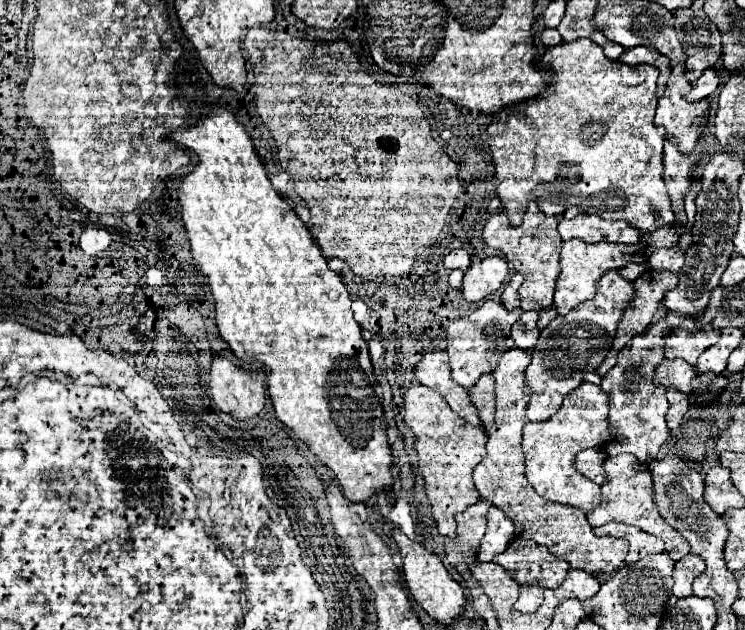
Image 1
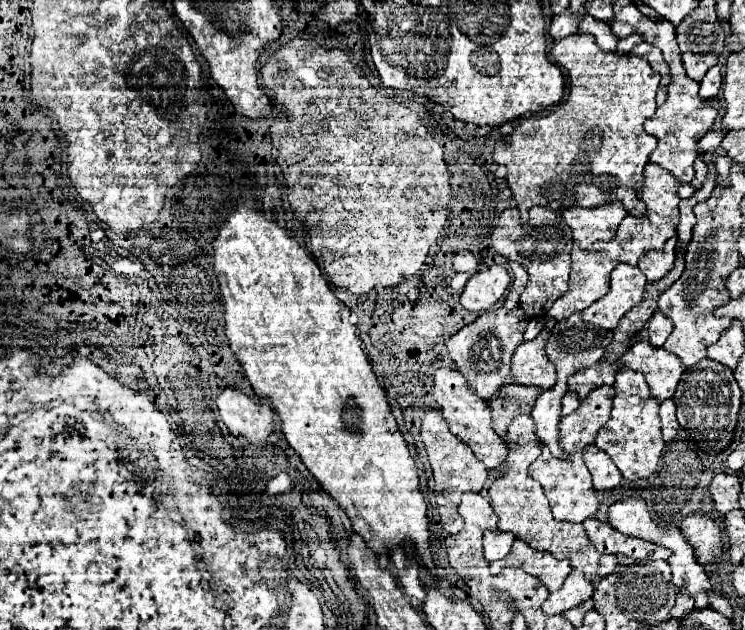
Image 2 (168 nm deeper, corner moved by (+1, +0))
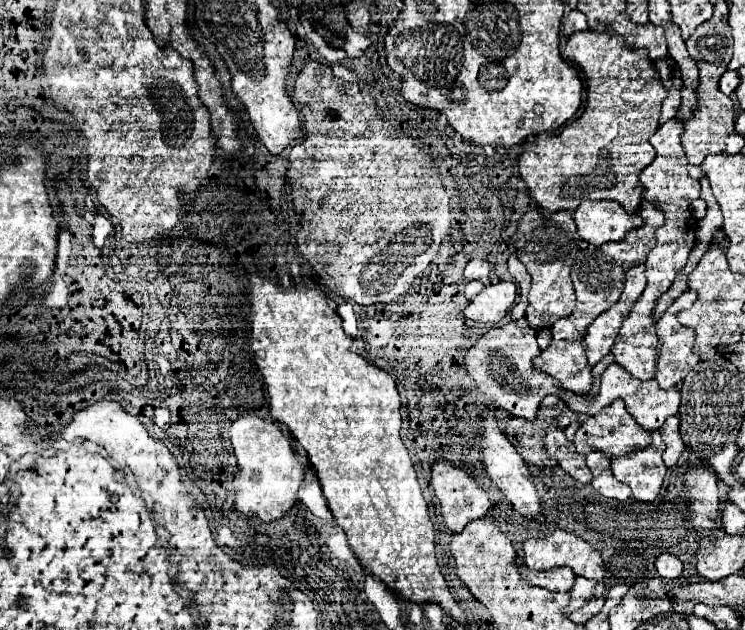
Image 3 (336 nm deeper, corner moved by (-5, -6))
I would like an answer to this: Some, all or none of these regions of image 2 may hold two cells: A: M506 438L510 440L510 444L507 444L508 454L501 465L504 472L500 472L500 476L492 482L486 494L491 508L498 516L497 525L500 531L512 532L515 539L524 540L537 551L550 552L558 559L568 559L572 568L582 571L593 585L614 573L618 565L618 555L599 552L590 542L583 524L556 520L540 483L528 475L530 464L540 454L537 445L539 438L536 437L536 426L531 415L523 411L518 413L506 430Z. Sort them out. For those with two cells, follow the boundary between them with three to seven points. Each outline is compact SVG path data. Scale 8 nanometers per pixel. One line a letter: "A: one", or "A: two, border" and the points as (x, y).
A: one

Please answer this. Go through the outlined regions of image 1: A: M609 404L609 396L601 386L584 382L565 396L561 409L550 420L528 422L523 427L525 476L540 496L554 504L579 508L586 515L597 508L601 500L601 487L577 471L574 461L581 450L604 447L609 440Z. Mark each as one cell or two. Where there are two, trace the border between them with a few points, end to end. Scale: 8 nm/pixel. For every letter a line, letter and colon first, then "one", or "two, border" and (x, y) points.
A: one

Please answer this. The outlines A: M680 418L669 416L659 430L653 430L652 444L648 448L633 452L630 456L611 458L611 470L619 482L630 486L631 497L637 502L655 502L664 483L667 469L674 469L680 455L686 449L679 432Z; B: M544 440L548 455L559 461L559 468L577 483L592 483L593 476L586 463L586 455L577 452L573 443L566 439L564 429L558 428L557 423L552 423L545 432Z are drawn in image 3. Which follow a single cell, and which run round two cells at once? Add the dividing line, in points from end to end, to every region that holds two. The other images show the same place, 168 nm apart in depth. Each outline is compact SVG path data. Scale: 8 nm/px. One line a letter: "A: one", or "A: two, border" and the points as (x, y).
A: two, border (659, 430), (658, 432), (661, 435), (664, 446), (662, 460), (667, 468)
B: one

